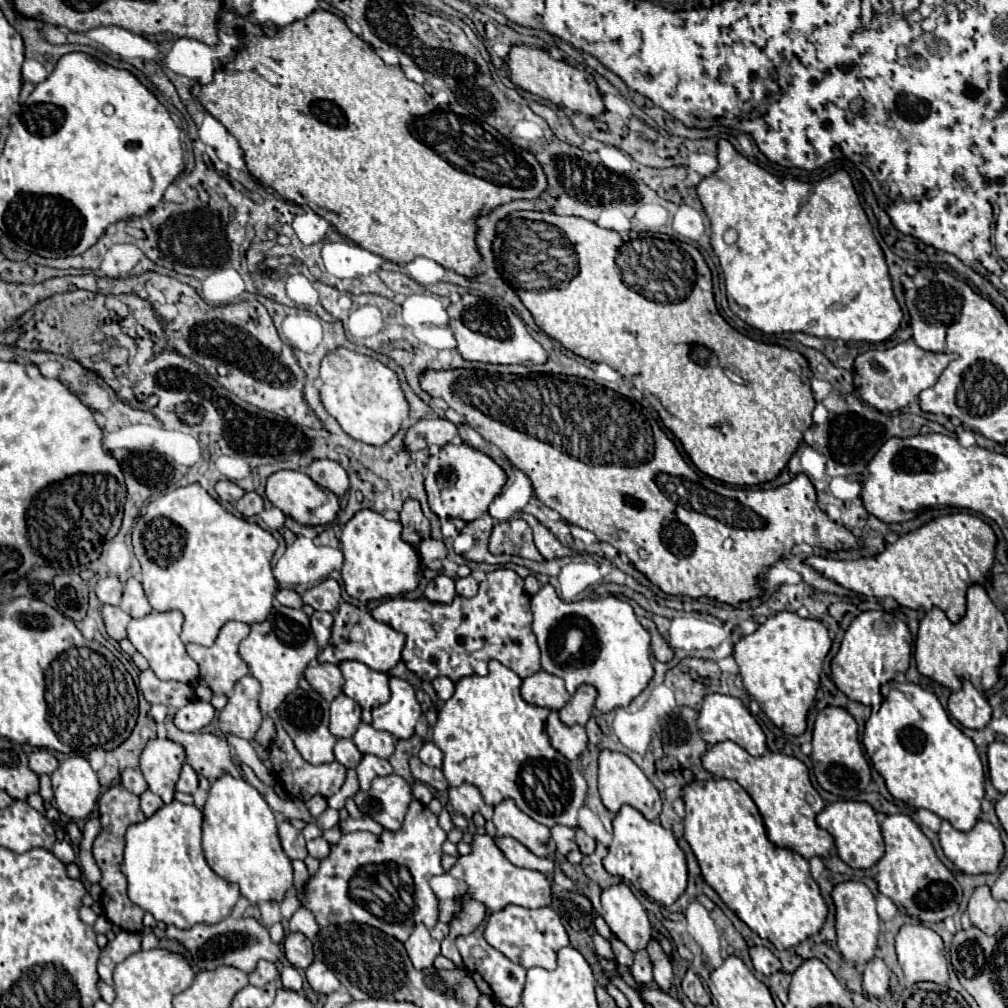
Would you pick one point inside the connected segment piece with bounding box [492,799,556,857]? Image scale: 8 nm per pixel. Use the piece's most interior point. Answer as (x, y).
(509, 820)

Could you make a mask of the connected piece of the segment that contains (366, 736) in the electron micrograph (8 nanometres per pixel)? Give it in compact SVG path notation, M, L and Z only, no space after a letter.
M360 723L352 739L362 755L376 755L382 759L388 759L394 753L394 745L396 745L396 739L390 733L378 731L368 723Z

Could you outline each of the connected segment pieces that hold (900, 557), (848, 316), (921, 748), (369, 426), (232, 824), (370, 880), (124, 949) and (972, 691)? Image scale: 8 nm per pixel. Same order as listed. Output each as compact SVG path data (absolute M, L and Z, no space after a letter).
M952 513L952 515L940 515L938 519L932 519L924 523L922 527L904 533L894 543L886 543L884 551L872 555L872 557L860 557L852 561L840 561L830 557L806 557L804 563L810 565L814 571L818 571L824 579L830 579L850 591L868 595L868 591L878 597L892 597L902 607L918 609L918 611L930 611L932 607L940 607L946 617L956 623L964 617L966 611L966 587L972 583L984 583L988 577L988 571L994 563L994 547L996 547L996 535L990 525L986 525L980 517L972 513Z
M730 141L718 143L718 169L698 185L698 197L712 225L712 247L724 271L730 309L764 333L802 331L814 337L882 343L894 335L902 309L892 293L884 253L846 171L818 183L777 177L740 155Z
M888 681L882 685L882 697L884 701L880 711L866 721L862 743L872 765L884 777L888 791L916 809L924 807L936 813L938 817L950 821L958 831L970 831L980 817L980 805L984 799L984 767L972 739L950 721L938 697L916 683Z
M336 349L322 359L320 365L320 397L330 417L354 439L368 445L384 445L390 441L402 421L408 417L408 403L396 379L380 361L348 349Z
M222 775L210 783L202 813L202 847L212 871L236 883L252 903L260 899L282 901L292 887L292 863L280 847L276 819L264 797L246 779Z
M412 799L398 831L382 831L380 835L356 831L342 835L340 843L330 847L330 855L322 859L320 869L306 883L306 891L298 891L296 897L302 907L314 913L322 927L358 921L382 929L404 943L418 923L424 923L428 929L434 929L438 923L438 897L428 881L444 873L440 861L446 837L446 831L438 825L438 817L424 803Z
M122 931L116 935L114 941L110 941L98 959L98 975L100 979L104 979L108 985L112 985L112 971L114 967L124 961L126 957L130 957L132 953L140 951L140 935L138 933L130 933L130 931Z
M962 681L962 687L950 693L948 711L960 725L970 729L986 727L992 717L992 709L986 697L982 697L978 689L970 685L970 681Z

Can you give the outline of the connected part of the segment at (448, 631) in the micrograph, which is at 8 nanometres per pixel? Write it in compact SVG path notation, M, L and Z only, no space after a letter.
M496 569L488 573L488 579L480 583L480 591L476 597L460 597L456 595L450 605L430 603L428 599L407 599L404 597L386 598L372 609L372 617L376 621L388 623L396 631L406 635L406 645L402 649L402 661L410 671L414 671L422 681L432 681L436 677L448 677L454 683L468 675L486 675L488 661L496 659L504 667L512 669L520 679L526 679L538 673L540 667L540 651L536 645L536 637L532 633L532 613L530 613L530 597L524 593L524 579L518 577L512 569Z

